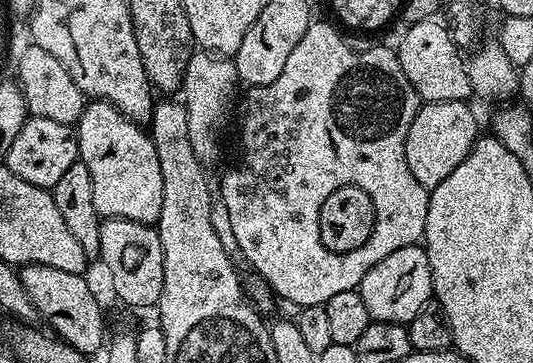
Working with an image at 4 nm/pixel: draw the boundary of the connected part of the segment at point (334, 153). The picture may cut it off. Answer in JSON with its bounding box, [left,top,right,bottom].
[222,20,429,307]

